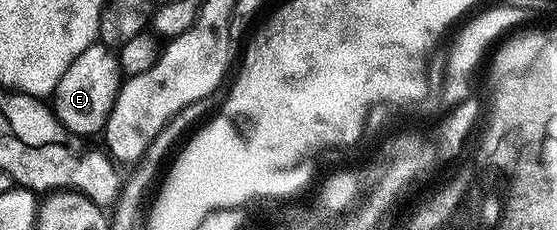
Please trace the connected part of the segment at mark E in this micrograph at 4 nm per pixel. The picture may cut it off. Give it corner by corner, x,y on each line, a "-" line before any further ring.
102,44
85,48
85,52
65,68
61,80
55,85
53,114
70,134
98,135
120,85
121,74
112,51

